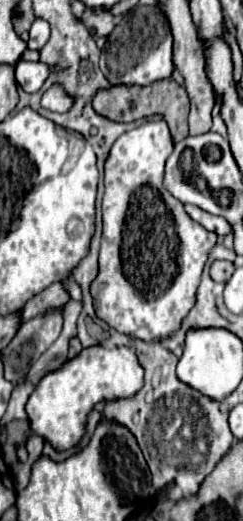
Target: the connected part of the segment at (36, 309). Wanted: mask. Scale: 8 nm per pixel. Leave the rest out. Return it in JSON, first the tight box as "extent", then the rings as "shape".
{"extent":[23,283,69,321],"shape":[[[51,283],[47,289],[43,289],[41,293],[37,293],[35,297],[31,297],[23,309],[23,321],[35,317],[41,311],[47,309],[55,309],[55,307],[63,307],[69,301],[69,293],[61,287],[61,283]]]}

